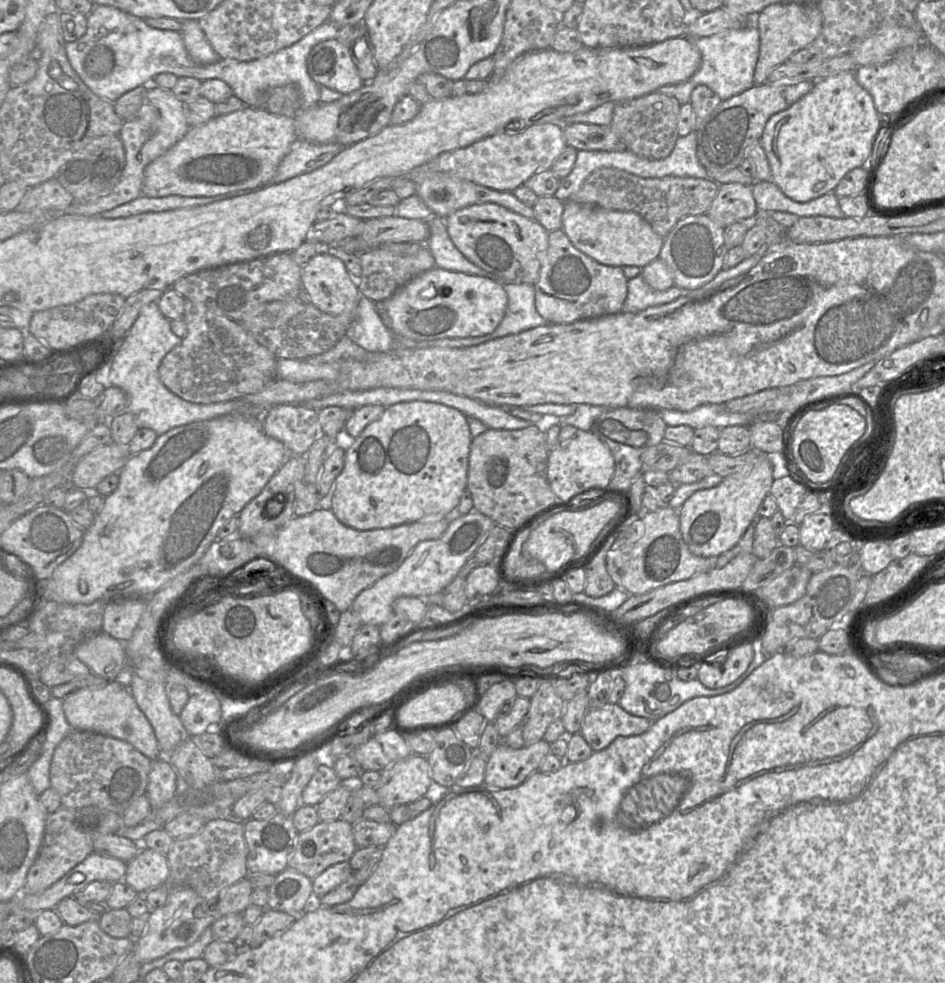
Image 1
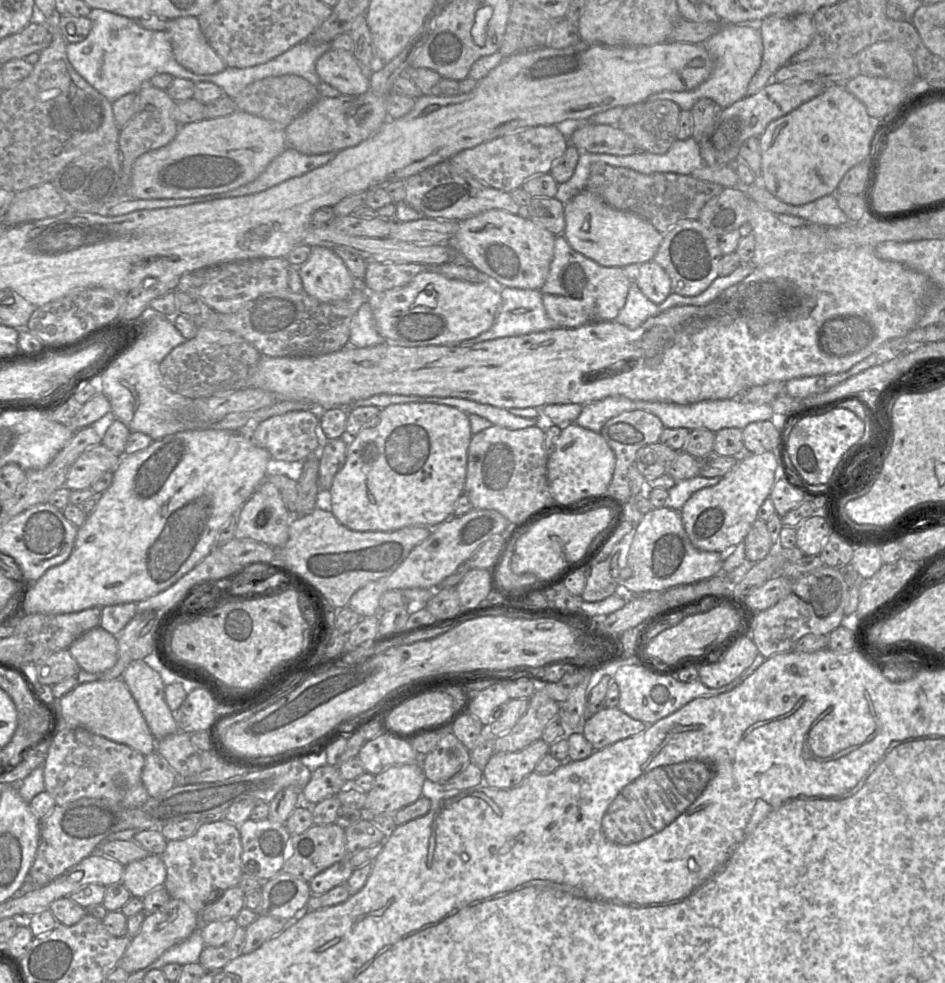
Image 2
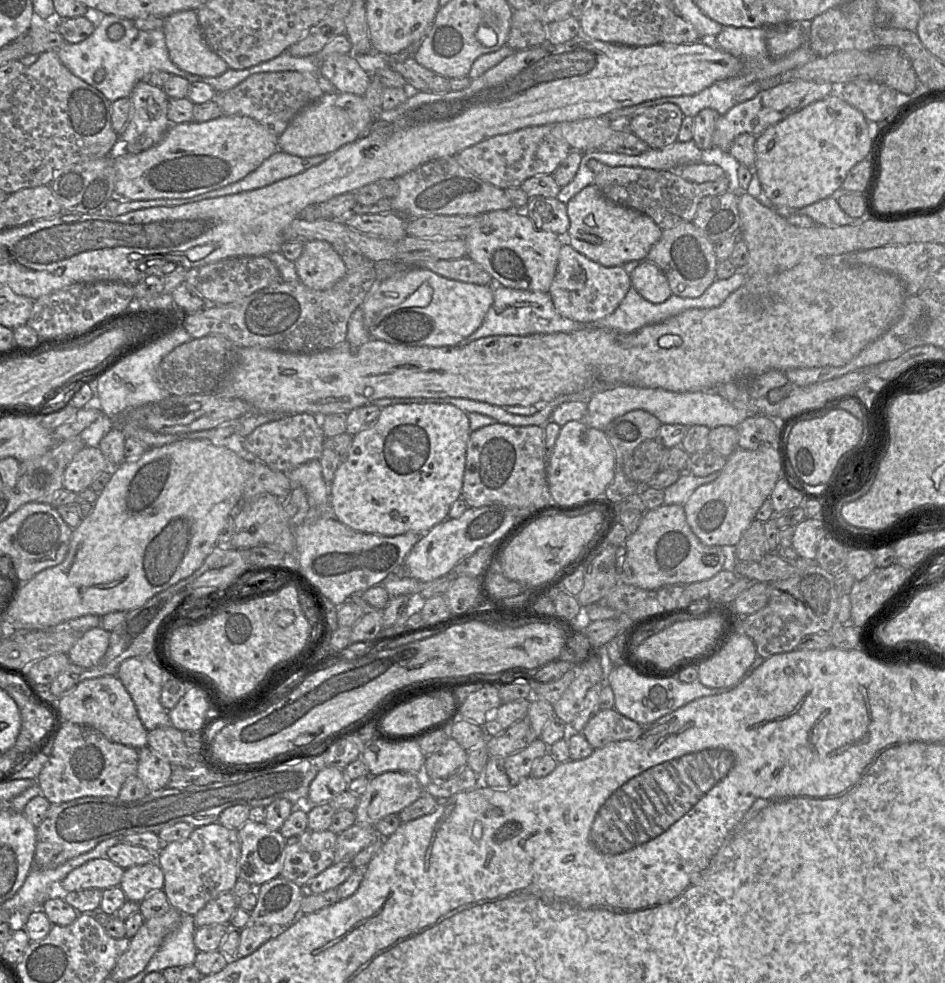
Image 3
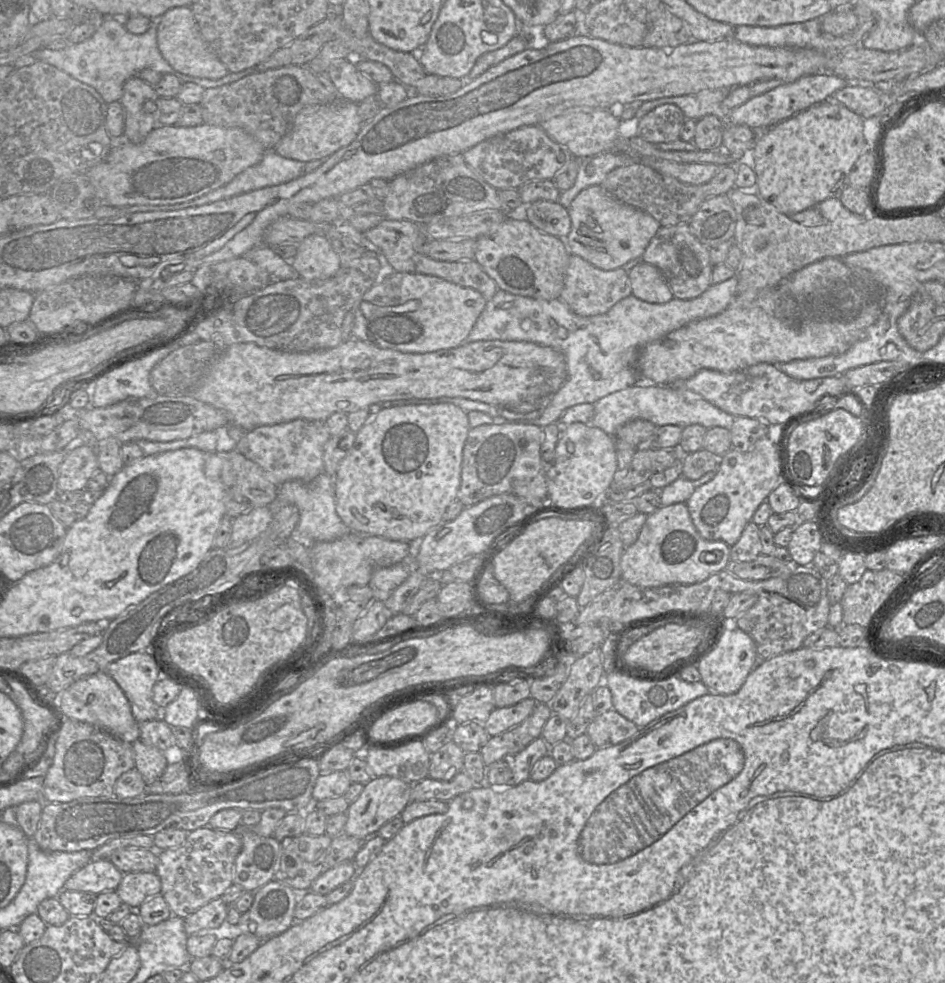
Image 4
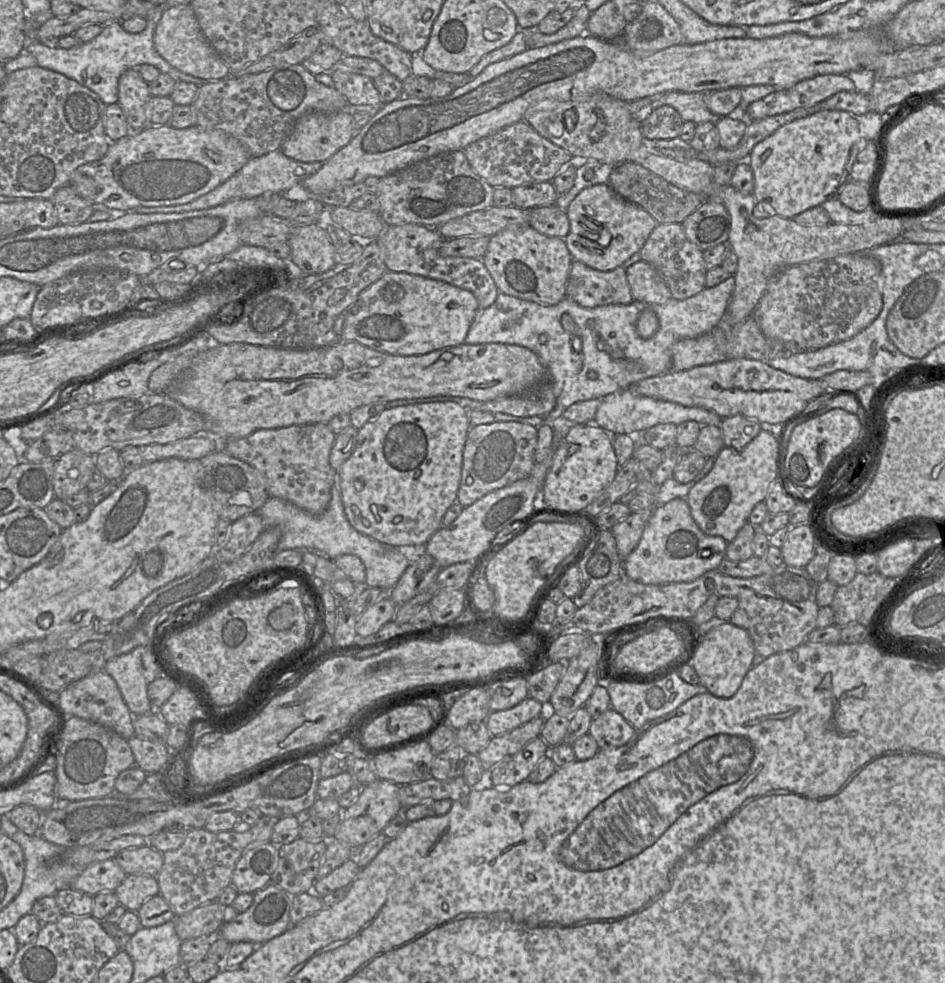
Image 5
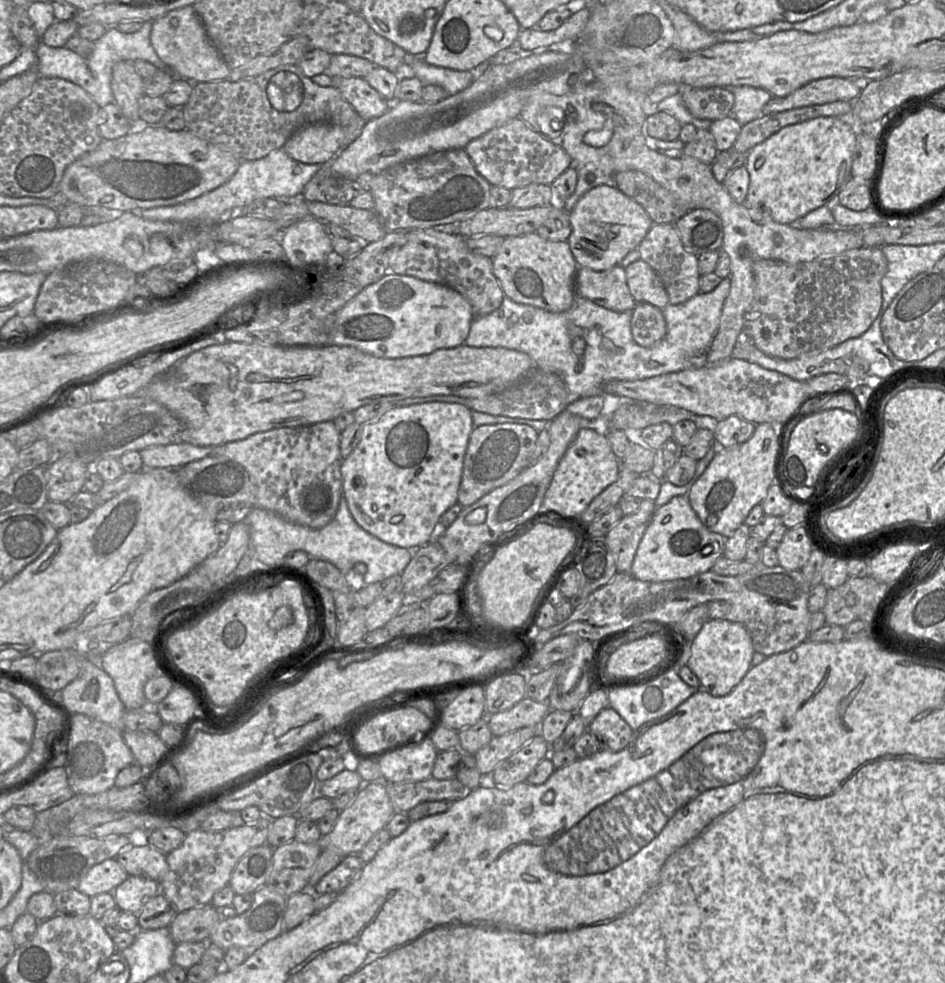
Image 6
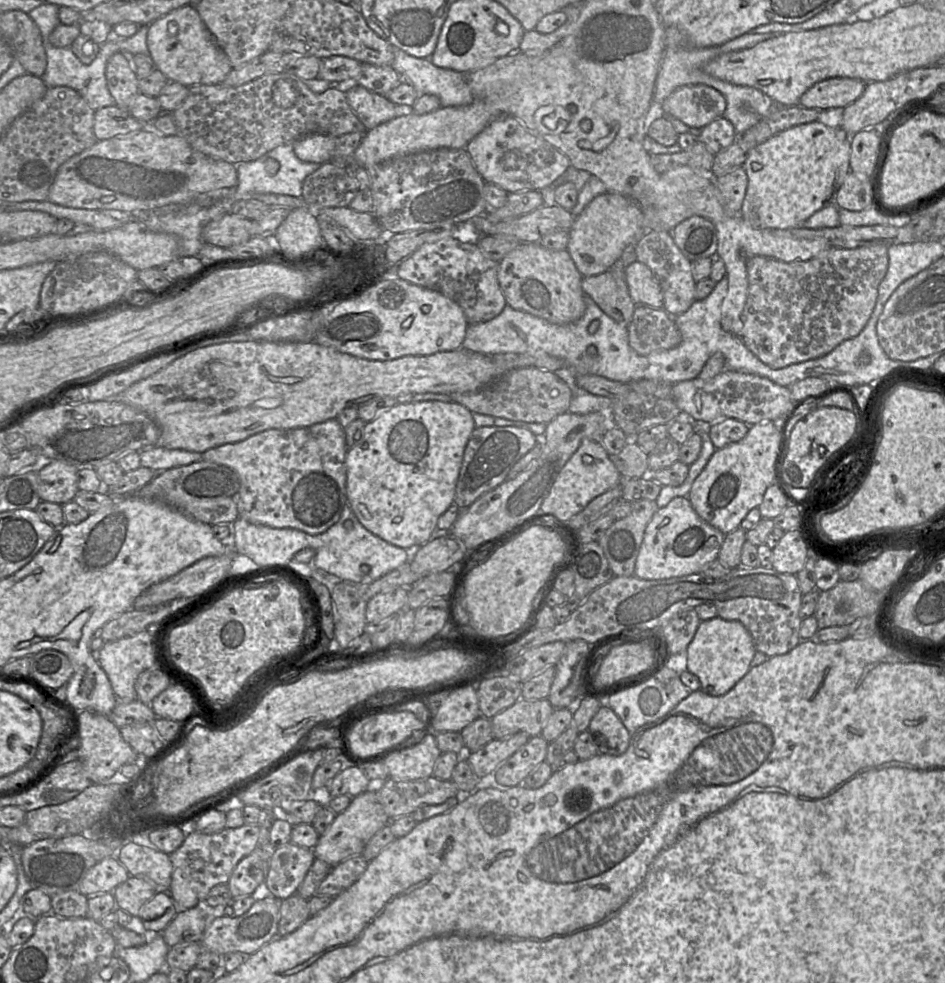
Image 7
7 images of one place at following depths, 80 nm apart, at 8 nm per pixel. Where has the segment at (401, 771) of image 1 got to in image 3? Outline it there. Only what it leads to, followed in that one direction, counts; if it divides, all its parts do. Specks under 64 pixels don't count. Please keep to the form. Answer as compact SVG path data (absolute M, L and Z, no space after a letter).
M388 771L370 777L367 790L355 809L355 824L375 826L382 818L399 814L423 793L422 776Z

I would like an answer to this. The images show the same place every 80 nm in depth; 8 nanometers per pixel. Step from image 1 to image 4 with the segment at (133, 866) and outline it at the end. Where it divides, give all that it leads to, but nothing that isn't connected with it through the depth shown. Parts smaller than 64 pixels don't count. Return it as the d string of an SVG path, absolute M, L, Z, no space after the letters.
M156 872L125 873L116 892L123 903L138 909L146 899L161 893L161 879Z

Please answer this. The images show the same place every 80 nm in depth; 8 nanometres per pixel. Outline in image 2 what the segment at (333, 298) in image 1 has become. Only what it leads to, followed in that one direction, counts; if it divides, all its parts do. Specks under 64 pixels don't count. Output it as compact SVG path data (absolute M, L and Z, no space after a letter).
M312 246L298 273L305 293L324 303L347 298L357 283L344 261L327 247Z

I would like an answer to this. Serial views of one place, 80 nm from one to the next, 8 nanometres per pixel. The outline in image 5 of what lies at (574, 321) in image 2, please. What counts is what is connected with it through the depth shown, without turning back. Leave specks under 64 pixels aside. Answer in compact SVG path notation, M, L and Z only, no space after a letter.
M574 259L566 294L566 297L586 308L630 304L634 301L627 282L626 269L622 266L611 271L600 271Z

